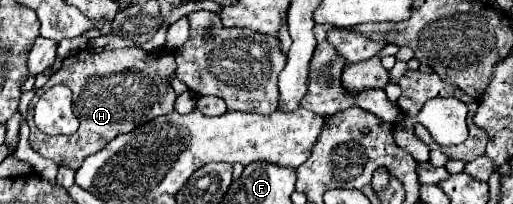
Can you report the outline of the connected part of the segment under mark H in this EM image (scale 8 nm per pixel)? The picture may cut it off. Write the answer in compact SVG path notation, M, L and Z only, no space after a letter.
M138 46L100 54L80 50L64 58L60 72L46 82L42 92L56 84L68 86L76 96L74 114L80 120L80 128L72 136L48 136L38 130L38 126L32 120L32 110L28 110L26 120L30 126L30 146L44 158L54 160L58 166L78 170L82 160L100 152L100 148L104 148L118 134L128 134L136 126L174 110L176 92L168 82L168 76L174 72L176 62L172 52L168 50L146 52Z

